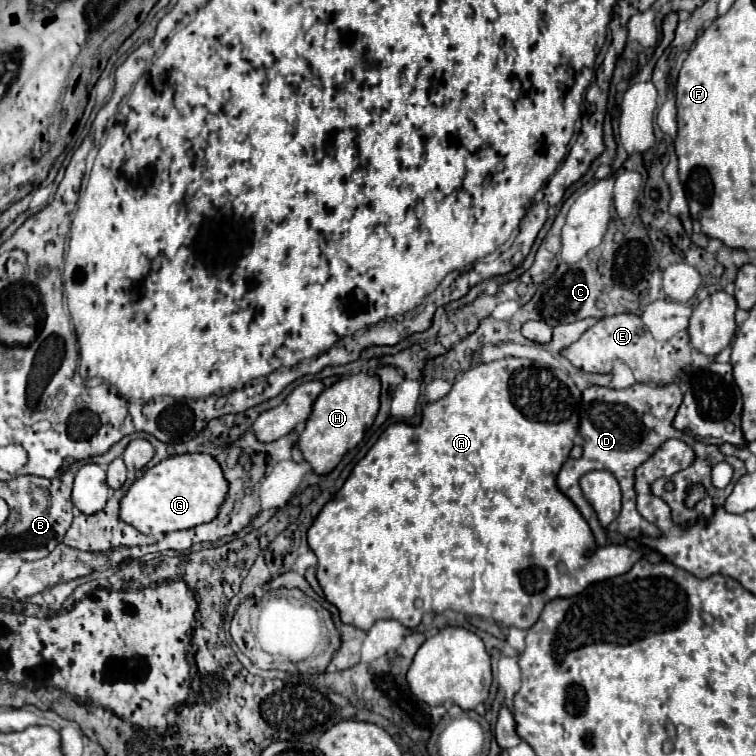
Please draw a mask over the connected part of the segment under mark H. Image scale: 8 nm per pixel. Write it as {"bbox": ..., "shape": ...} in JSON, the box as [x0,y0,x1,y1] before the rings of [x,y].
{"bbox":[297,372,381,474],"shape":[[[359,372],[355,376],[345,376],[319,394],[319,398],[313,404],[313,412],[307,420],[307,426],[297,440],[303,458],[311,464],[311,468],[317,474],[331,472],[345,456],[345,452],[363,440],[365,430],[373,424],[377,416],[379,394],[381,394],[379,376],[365,372]]]}

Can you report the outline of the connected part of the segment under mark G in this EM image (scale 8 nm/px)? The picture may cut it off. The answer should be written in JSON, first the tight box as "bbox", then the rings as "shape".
{"bbox":[119,454,227,534],"shape":[[[181,454],[181,456],[169,456],[161,460],[159,464],[147,468],[147,472],[137,478],[127,494],[121,498],[119,518],[131,526],[135,526],[143,534],[163,534],[171,530],[183,530],[193,528],[197,524],[211,522],[217,516],[217,510],[227,494],[227,480],[223,478],[223,472],[213,456],[209,454]]]}

